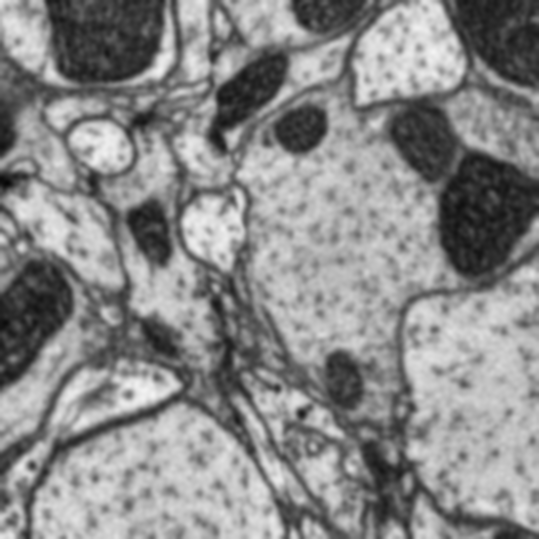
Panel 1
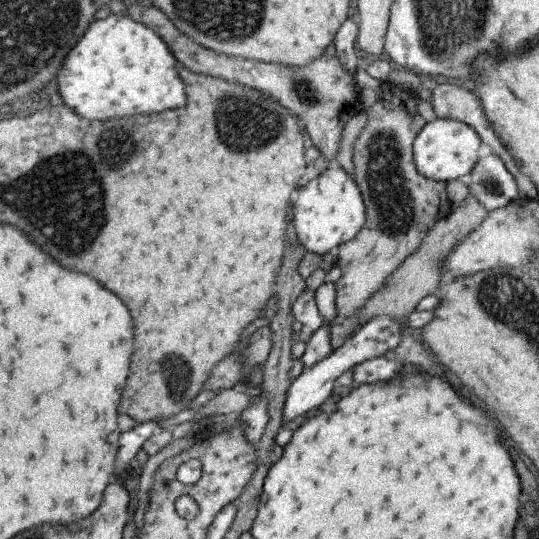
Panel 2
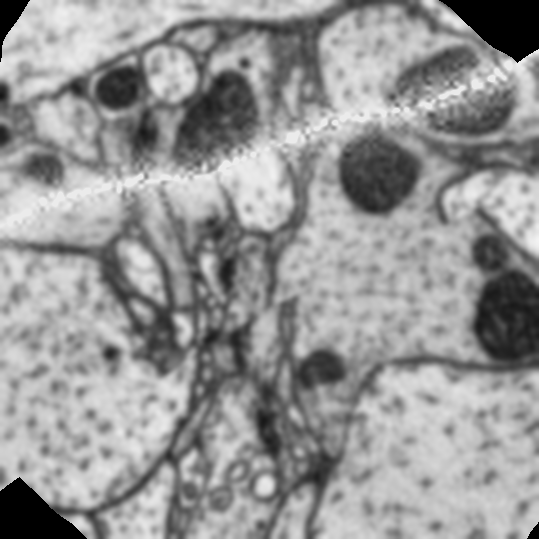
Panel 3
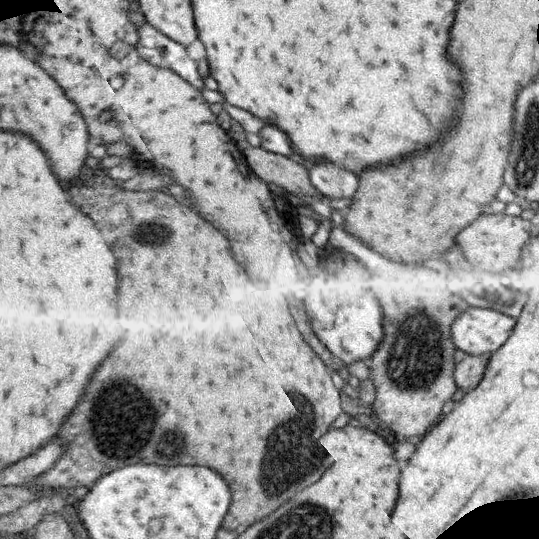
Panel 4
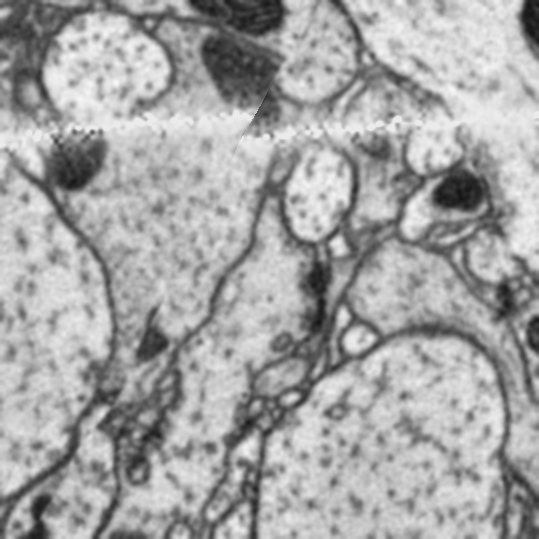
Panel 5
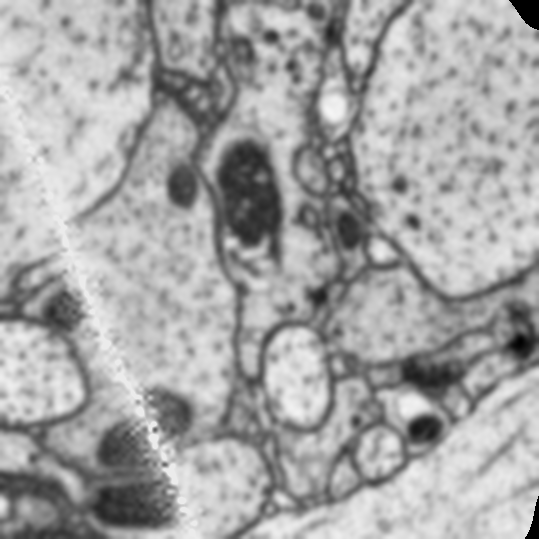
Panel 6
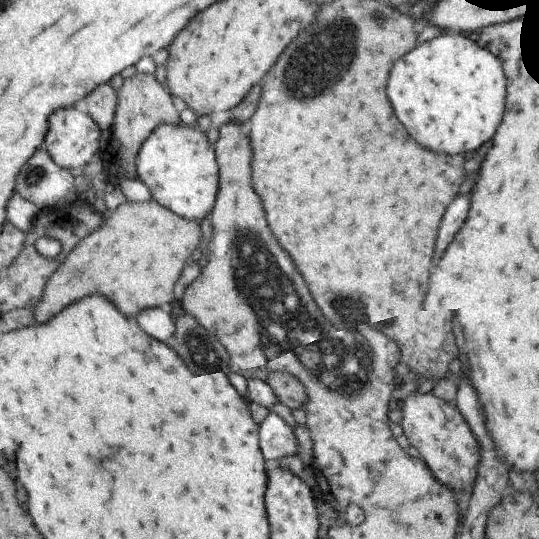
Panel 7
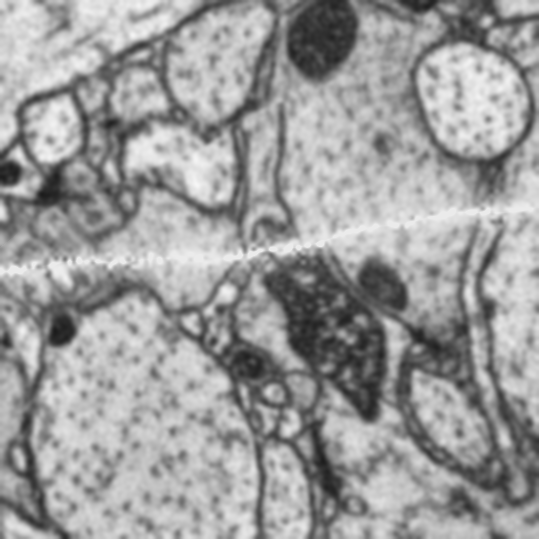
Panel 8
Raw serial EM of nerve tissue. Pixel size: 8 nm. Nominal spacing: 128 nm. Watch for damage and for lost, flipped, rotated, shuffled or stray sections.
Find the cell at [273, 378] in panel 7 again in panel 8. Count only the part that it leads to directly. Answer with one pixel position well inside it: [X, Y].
[305, 390]

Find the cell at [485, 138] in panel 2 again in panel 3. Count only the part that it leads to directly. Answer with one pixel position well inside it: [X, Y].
[204, 38]

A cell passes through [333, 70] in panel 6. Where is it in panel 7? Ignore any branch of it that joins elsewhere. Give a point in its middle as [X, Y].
[278, 439]

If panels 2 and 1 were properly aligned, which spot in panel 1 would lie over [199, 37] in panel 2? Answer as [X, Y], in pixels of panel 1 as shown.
[345, 30]

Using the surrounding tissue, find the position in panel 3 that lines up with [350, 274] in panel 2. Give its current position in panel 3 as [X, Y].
[207, 237]

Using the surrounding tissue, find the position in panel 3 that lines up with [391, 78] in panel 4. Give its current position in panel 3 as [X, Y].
[24, 277]

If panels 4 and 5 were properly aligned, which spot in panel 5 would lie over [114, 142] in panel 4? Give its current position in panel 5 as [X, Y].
[141, 460]

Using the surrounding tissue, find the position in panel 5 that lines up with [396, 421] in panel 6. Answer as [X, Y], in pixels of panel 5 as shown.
[434, 184]

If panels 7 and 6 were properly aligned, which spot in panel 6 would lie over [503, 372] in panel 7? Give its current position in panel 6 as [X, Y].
[103, 66]

